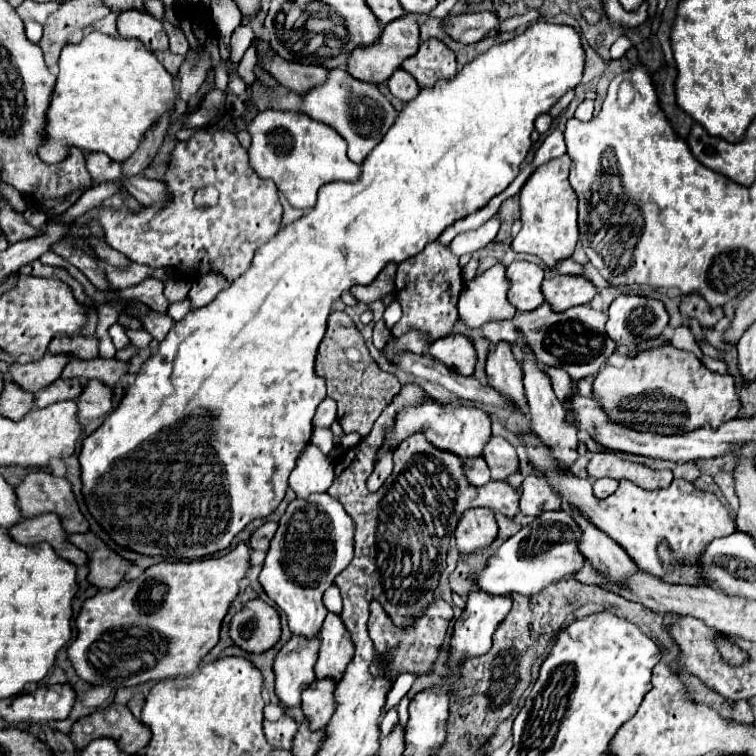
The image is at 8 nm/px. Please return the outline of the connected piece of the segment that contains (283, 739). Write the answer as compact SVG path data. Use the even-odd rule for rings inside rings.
M283 716L283 718L277 720L277 722L265 720L263 730L265 730L267 742L269 742L273 748L289 750L289 748L291 748L291 742L293 742L293 738L295 738L295 732L297 732L297 724L295 724L293 718Z

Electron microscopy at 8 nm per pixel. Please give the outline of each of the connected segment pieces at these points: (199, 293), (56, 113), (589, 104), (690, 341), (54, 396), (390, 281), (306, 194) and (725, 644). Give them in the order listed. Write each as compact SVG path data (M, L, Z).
M209 272L199 276L197 280L193 280L191 290L189 290L189 298L191 298L191 306L193 308L201 308L205 304L209 304L219 290L223 290L227 286L227 278L219 272Z
M101 32L87 34L79 44L67 44L59 58L57 84L47 112L49 140L39 146L39 158L47 164L57 164L67 156L71 146L83 152L105 152L115 162L125 162L143 142L145 132L157 120L175 108L179 98L175 78L165 70L157 56L137 38L113 38Z
M583 100L575 110L575 118L589 122L593 118L593 100Z
M679 326L679 328L675 330L673 338L671 338L671 344L673 344L675 348L693 352L697 358L703 358L703 352L701 352L701 348L699 348L699 344L697 344L697 340L695 340L695 336L693 336L693 332L691 332L689 326Z
M59 378L55 380L55 384L47 386L43 392L37 394L35 398L35 406L37 408L45 408L49 404L55 404L55 402L61 402L61 400L75 400L77 396L81 396L83 392L83 384L81 380L73 380L73 378Z
M389 262L371 284L367 284L367 286L353 286L349 292L359 302L365 302L365 304L371 304L375 300L383 300L389 292L395 290L395 274L397 274L397 264Z
M265 110L247 122L247 132L253 142L249 160L253 170L261 178L275 182L277 190L289 200L293 208L313 208L317 202L317 190L327 182L357 182L361 166L347 156L347 142L329 124L313 120L303 112Z
M717 636L717 638L715 638L715 644L717 644L717 650L719 650L721 658L723 658L727 664L731 664L731 666L747 664L749 654L747 654L743 648L739 648L737 644L733 644L729 638Z

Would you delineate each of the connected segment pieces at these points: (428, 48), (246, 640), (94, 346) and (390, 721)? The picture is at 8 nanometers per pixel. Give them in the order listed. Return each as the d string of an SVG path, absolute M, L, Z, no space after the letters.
M439 38L421 42L419 52L407 58L401 68L407 70L421 88L431 88L439 80L449 80L457 74L455 52L451 52Z
M261 598L249 600L231 620L231 638L247 652L265 652L281 638L279 612Z
M57 336L49 344L51 354L73 354L77 358L95 358L99 356L97 336Z
M391 708L383 714L383 720L381 720L381 732L383 736L387 736L387 732L391 730L391 726L397 724L397 708Z

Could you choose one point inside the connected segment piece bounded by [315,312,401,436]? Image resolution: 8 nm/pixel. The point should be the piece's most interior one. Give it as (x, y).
(361, 389)

